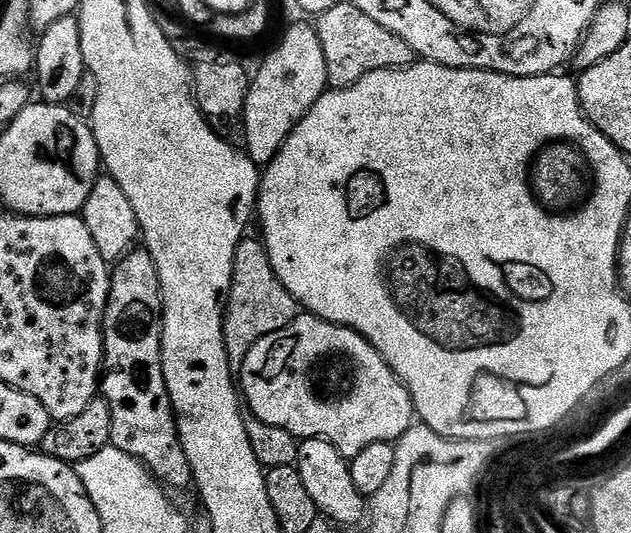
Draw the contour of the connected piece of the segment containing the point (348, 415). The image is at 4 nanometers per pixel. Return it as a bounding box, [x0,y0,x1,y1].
[238,314,414,462]

